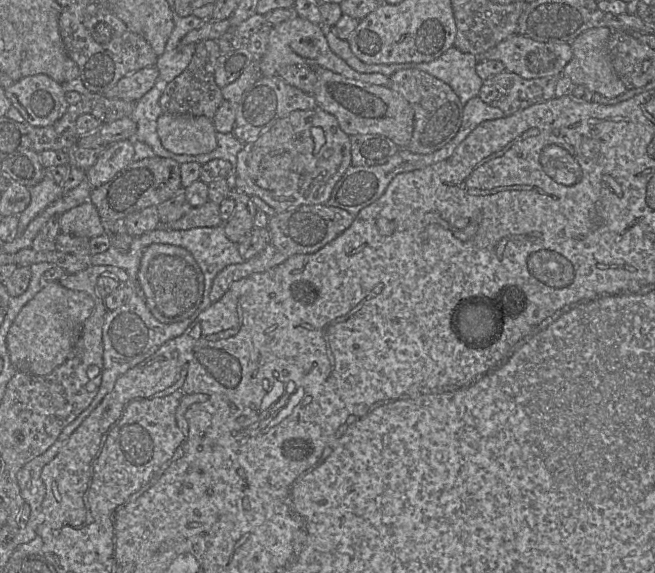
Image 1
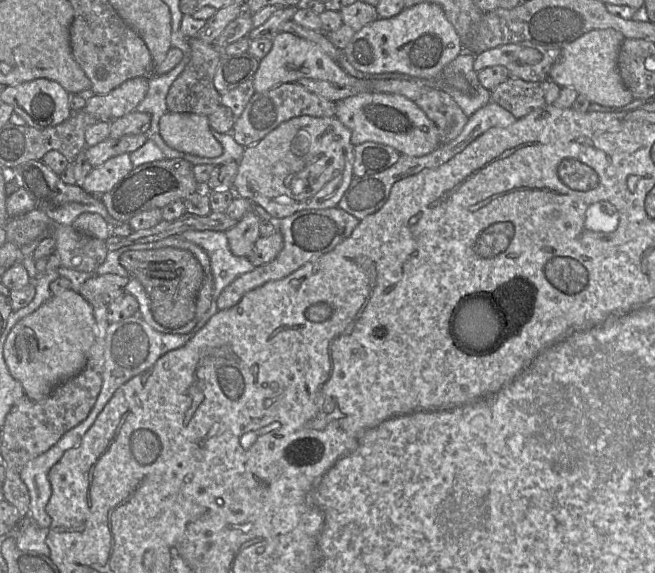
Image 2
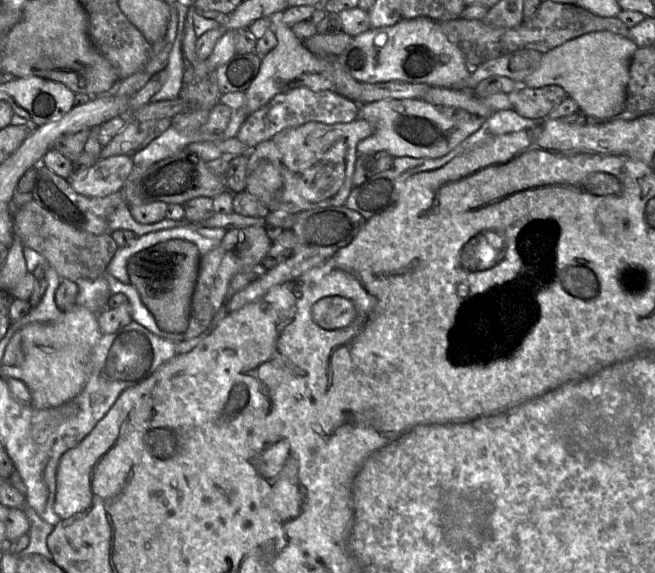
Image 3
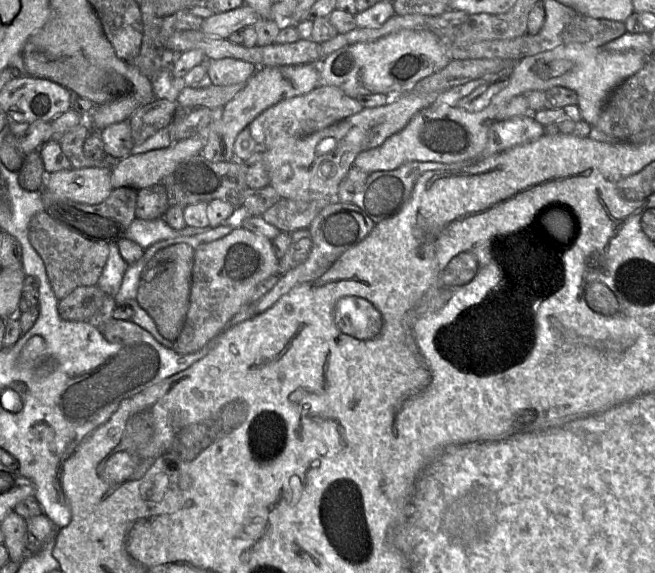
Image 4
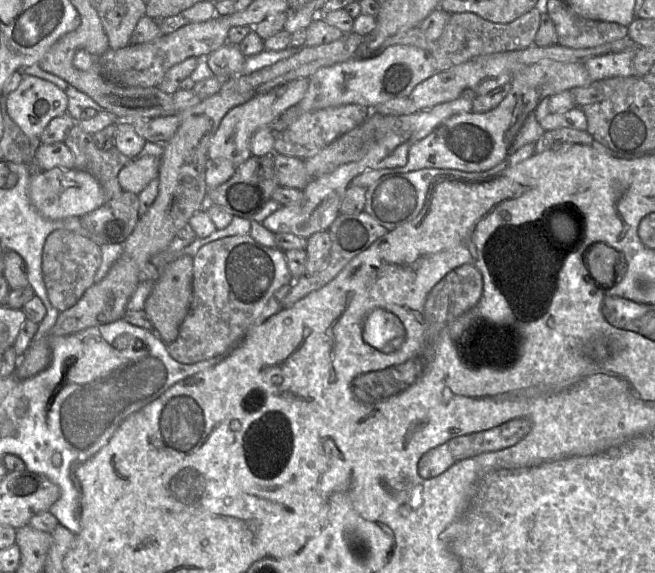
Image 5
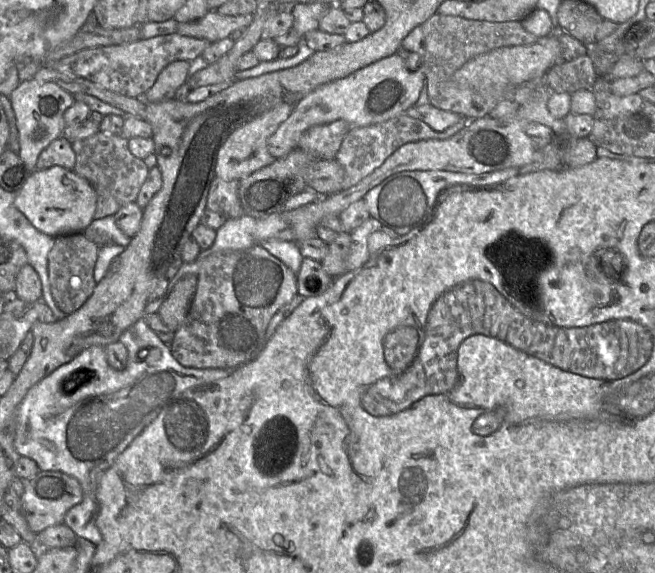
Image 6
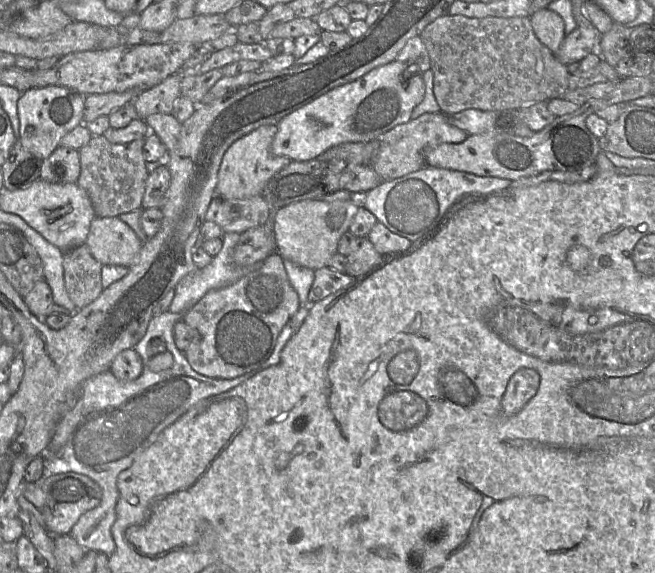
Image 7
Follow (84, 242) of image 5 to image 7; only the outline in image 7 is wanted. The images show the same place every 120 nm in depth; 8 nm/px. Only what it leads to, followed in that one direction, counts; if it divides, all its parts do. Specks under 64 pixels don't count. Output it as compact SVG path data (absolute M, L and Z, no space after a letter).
M83 244L64 252L63 271L65 289L77 310L89 305L103 291L102 265Z

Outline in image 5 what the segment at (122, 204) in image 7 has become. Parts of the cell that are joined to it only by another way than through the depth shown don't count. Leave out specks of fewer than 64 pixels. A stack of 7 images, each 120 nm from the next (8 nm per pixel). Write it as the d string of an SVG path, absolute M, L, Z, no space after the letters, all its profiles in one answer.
M78 122L69 131L64 143L74 156L74 168L91 174L99 182L105 202L122 194L118 174L133 158L125 156L114 146L107 151L100 150L92 135L84 132Z

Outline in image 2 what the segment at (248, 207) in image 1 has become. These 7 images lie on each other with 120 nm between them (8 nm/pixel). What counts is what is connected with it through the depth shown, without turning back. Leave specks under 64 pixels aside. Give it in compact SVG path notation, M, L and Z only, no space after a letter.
M252 209L238 223L227 230L226 236L231 252L235 256L248 257L260 235L260 216Z

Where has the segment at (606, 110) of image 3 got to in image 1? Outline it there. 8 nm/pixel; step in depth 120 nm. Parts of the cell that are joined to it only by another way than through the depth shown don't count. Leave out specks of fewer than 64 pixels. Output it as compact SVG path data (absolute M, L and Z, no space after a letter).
M607 27L593 28L579 35L572 42L573 56L565 66L562 75L576 85L583 85L594 93L613 98L625 93L628 89L616 74L608 53L608 41L613 31Z

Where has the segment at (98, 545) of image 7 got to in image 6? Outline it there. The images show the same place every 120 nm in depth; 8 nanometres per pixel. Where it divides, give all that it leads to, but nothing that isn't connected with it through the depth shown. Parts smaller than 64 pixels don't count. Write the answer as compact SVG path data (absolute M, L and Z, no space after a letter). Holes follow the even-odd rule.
M144 319L125 330L119 341L128 351L128 361L124 369L116 370L109 365L105 347L89 347L31 387L18 406L15 415L14 447L16 451L21 456L33 459L41 471L60 471L80 482L83 500L66 513L63 524L68 526L78 538L86 539L96 546L103 539L96 524L99 510L96 492L102 474L175 398L193 387L226 378L234 370L197 369L181 365L172 355L170 345L166 345ZM150 348L157 348L161 351L159 362L152 367L145 362Z

